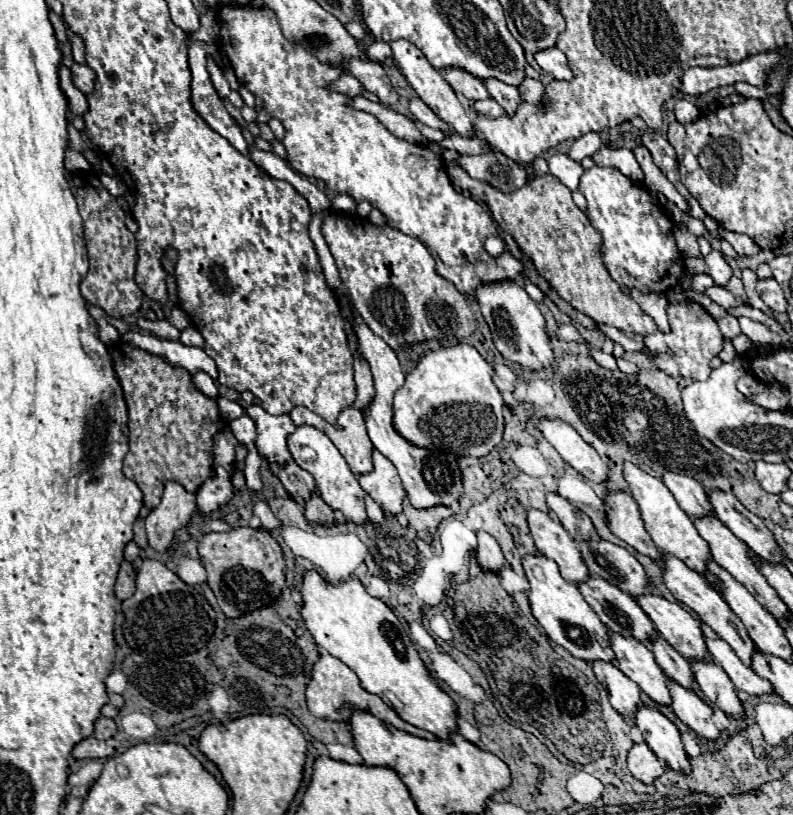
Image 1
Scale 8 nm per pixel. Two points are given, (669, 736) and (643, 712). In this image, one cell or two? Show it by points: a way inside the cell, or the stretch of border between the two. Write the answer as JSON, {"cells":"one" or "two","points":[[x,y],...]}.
{"cells":"one","points":[[665,738]]}

